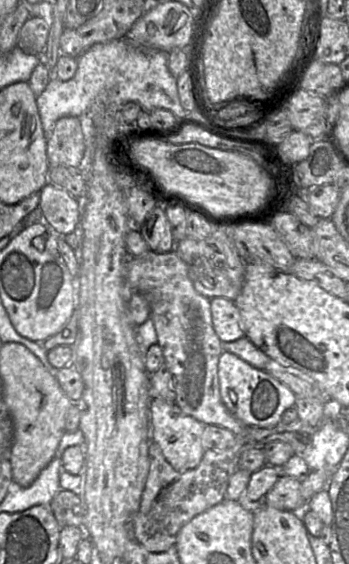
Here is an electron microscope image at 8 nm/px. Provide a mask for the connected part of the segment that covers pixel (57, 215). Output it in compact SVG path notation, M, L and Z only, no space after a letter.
M50 181L39 195L45 225L60 234L73 233L81 222L81 201Z

